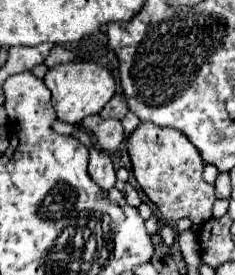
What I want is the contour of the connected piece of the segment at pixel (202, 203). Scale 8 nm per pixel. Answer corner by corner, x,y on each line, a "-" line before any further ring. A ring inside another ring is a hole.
140,123
138,129
128,137
126,149
132,159
132,171
138,185
166,221
174,223
182,217
188,217
192,223
200,225
212,217
212,205
216,201
214,185
204,183
204,161
196,147
178,129

